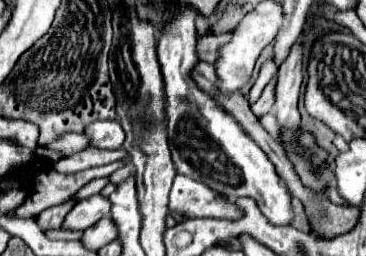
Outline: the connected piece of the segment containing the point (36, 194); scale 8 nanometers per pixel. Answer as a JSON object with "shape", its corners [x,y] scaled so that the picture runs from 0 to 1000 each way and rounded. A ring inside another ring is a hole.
{"shape":[[[325,625],[325,633],[292,641],[292,648],[238,656],[238,664],[205,672],[205,680],[172,680],[145,656],[123,656],[123,680],[112,680],[112,695],[101,695],[101,727],[90,727],[90,742],[79,742],[79,773],[68,773],[57,813],[46,813],[46,836],[68,844],[68,852],[96,852],[123,813],[172,797],[216,734],[227,734],[243,703],[270,695],[270,688],[298,688],[336,648],[342,648],[342,633]]]}

